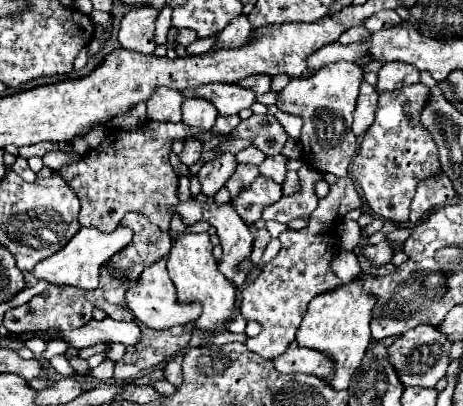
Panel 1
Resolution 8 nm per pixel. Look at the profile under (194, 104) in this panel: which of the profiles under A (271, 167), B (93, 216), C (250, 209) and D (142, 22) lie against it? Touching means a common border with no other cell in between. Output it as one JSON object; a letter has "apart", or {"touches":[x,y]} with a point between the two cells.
{"A":"apart","B":{"touches":[188,126]},"C":"apart","D":"apart"}

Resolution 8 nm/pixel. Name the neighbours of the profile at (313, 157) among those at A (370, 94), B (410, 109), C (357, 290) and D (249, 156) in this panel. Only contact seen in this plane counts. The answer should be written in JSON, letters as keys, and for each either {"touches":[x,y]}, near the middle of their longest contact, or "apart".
{"A":{"touches":[353,112]},"B":{"touches":[353,158]},"C":"apart","D":"apart"}

